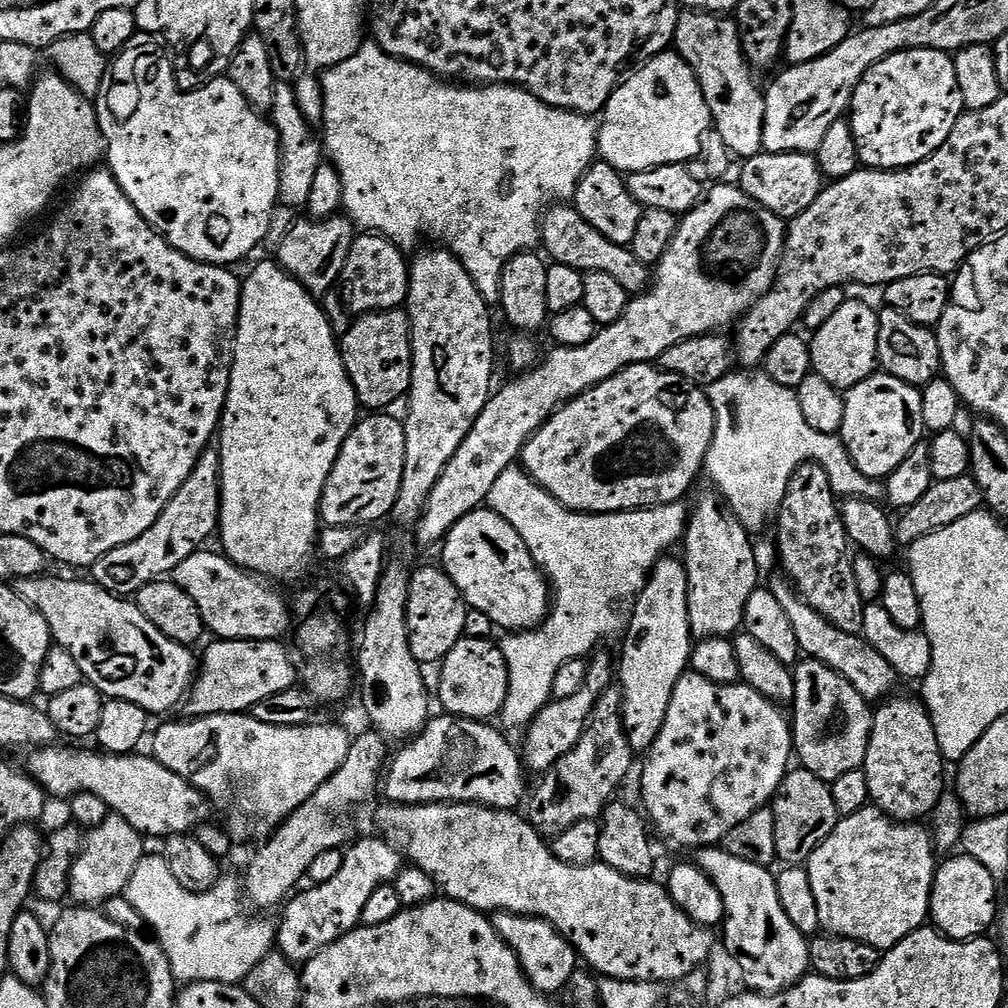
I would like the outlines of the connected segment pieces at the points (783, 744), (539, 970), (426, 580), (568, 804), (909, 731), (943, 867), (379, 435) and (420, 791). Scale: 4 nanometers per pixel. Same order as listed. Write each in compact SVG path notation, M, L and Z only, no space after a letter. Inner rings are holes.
M691 670L685 672L682 678L678 678L678 682L674 686L674 694L670 698L670 710L666 710L666 722L662 722L662 734L658 734L654 746L643 757L644 769L640 772L640 796L644 799L642 808L659 839L661 836L672 848L692 848L691 850L710 848L723 842L726 834L730 834L730 830L734 830L734 826L738 826L738 822L746 822L746 818L750 818L750 814L754 814L754 810L771 805L776 791L790 771L790 765L793 763L791 760L794 760L792 726L789 717L785 713L783 716L780 712L783 711L777 705L762 698L762 694L758 694L758 690L749 688L743 682L715 684Z
M498 912L491 917L494 930L503 938L505 944L511 946L516 952L516 956L520 960L520 968L524 972L524 977L528 979L534 987L545 994L553 994L552 992L560 992L569 987L572 977L578 971L578 957L575 948L572 947L570 941L563 936L557 928L550 926L545 920L538 920L535 916L519 916L513 912Z
M443 567L420 568L411 573L408 581L408 633L410 650L420 665L439 665L459 640L464 639L468 610L464 595L444 573Z
M619 687L607 688L590 714L582 738L578 738L578 746L574 746L574 750L570 750L570 754L561 758L550 771L543 773L541 780L544 781L531 793L526 811L528 823L541 836L554 838L575 822L599 819L605 805L615 797L614 792L619 790L620 783L627 778L634 753L626 738L621 706Z
M900 695L885 699L873 711L872 733L862 770L875 807L897 822L920 822L931 816L940 796L946 792L946 761L940 753L928 709L919 699Z
M952 854L944 861L937 867L932 883L932 897L928 907L931 923L950 940L974 940L983 937L987 933L984 931L987 928L989 931L996 923L998 883L985 866L970 856Z
M368 414L368 417L357 419L352 433L346 438L338 458L334 462L334 470L330 470L330 478L326 478L326 486L320 499L320 519L327 526L365 526L375 520L387 517L391 513L394 502L398 498L398 490L402 486L402 466L406 462L406 430L403 420L395 420L386 414Z
M433 715L424 731L405 743L393 760L391 757L382 780L383 795L385 792L394 804L482 804L485 808L519 809L530 786L524 781L521 753L512 749L505 733L483 720L439 715Z

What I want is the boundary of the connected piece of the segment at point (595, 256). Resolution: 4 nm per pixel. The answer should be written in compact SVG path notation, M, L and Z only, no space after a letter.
M560 202L549 207L540 221L540 239L542 248L551 259L558 264L565 264L579 272L601 272L611 274L626 286L629 294L639 294L649 287L650 268L649 265L638 262L634 258L631 247L610 242L610 238L602 238L590 222L578 214L578 210L571 203Z

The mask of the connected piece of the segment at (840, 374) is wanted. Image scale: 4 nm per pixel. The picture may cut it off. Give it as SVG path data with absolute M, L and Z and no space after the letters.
M845 299L843 306L827 320L826 326L811 337L813 373L841 390L850 389L873 375L878 368L879 321L877 309L860 300Z

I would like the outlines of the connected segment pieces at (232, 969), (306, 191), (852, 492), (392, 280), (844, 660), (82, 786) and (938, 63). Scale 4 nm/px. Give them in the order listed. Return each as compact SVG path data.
M160 854L145 855L141 858L138 870L134 870L128 883L126 898L132 903L132 909L144 919L144 923L164 947L172 974L180 982L213 980L223 984L240 984L267 959L276 944L278 928L273 921L271 924L268 920L255 920L254 917L244 913L242 884L239 879L221 878L208 892L191 892L178 886L178 878L170 874L170 866Z
M277 81L274 102L270 109L270 120L279 132L281 176L280 202L283 207L299 209L305 207L309 200L310 189L318 166L324 162L323 143L315 129L301 112L297 104L295 87Z
M733 370L707 385L706 391L716 419L706 476L712 479L711 487L723 496L749 533L756 534L768 519L769 523L779 513L786 486L790 486L794 470L803 464L821 464L837 497L881 499L881 481L866 478L854 466L839 435L818 434L806 423L793 389L778 386L769 376L752 370Z
M379 234L357 235L350 246L350 254L346 254L346 266L338 285L348 311L353 317L357 317L365 316L367 312L385 312L391 308L400 308L408 299L409 267L409 257L392 240Z
M777 574L772 581L767 581L766 586L782 605L782 610L798 638L800 651L807 659L822 662L830 666L830 670L842 674L842 678L846 678L846 682L850 682L850 686L854 686L854 690L858 690L858 694L862 694L866 701L880 702L897 691L898 677L890 662L886 662L886 658L882 658L882 654L878 654L878 650L874 650L874 646L870 646L863 635L846 634L846 630L838 630L838 626L826 622L826 618L822 618L818 610L814 610L797 596L792 581L783 575Z
M60 747L35 749L26 765L28 775L49 797L71 798L79 792L98 794L109 810L126 818L126 822L130 822L130 826L134 826L144 838L192 834L200 825L209 823L211 816L208 815L214 812L214 808L208 797L165 761L151 755L114 756L103 750L83 752L80 748Z
M911 48L895 52L866 70L852 95L850 119L854 142L858 142L860 163L865 168L895 170L909 168L930 158L950 138L958 118L966 109L962 90L958 90L958 74L954 74L954 59L947 52L933 48Z

